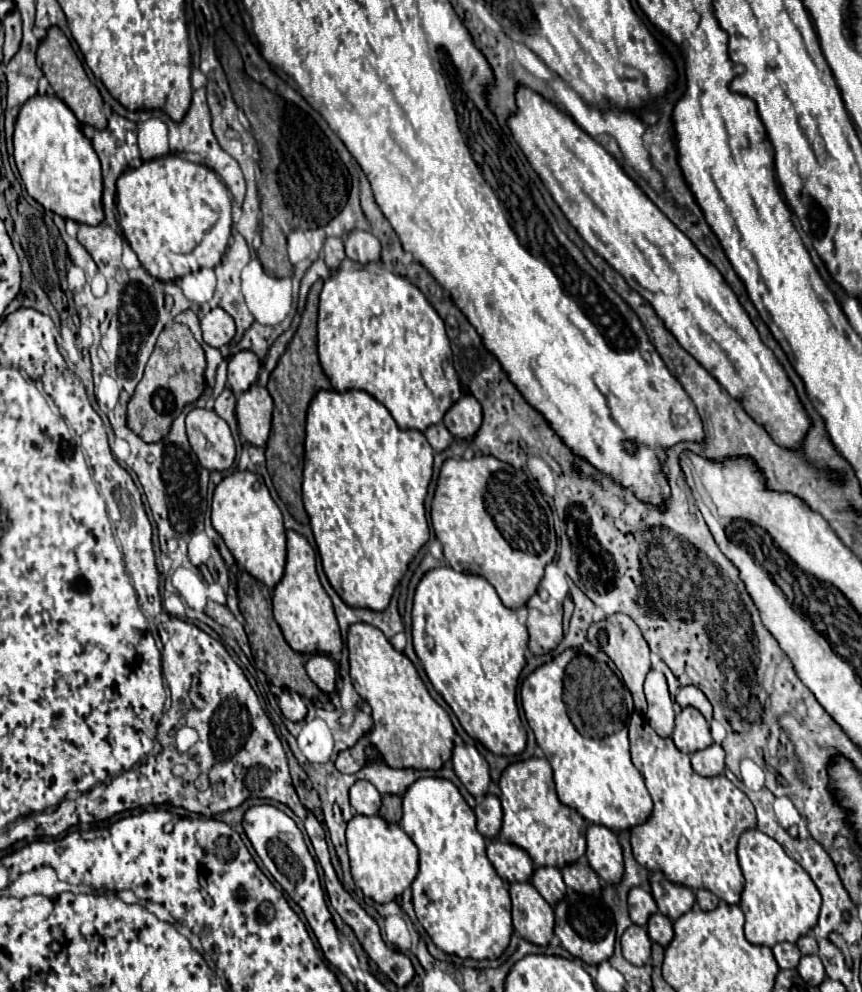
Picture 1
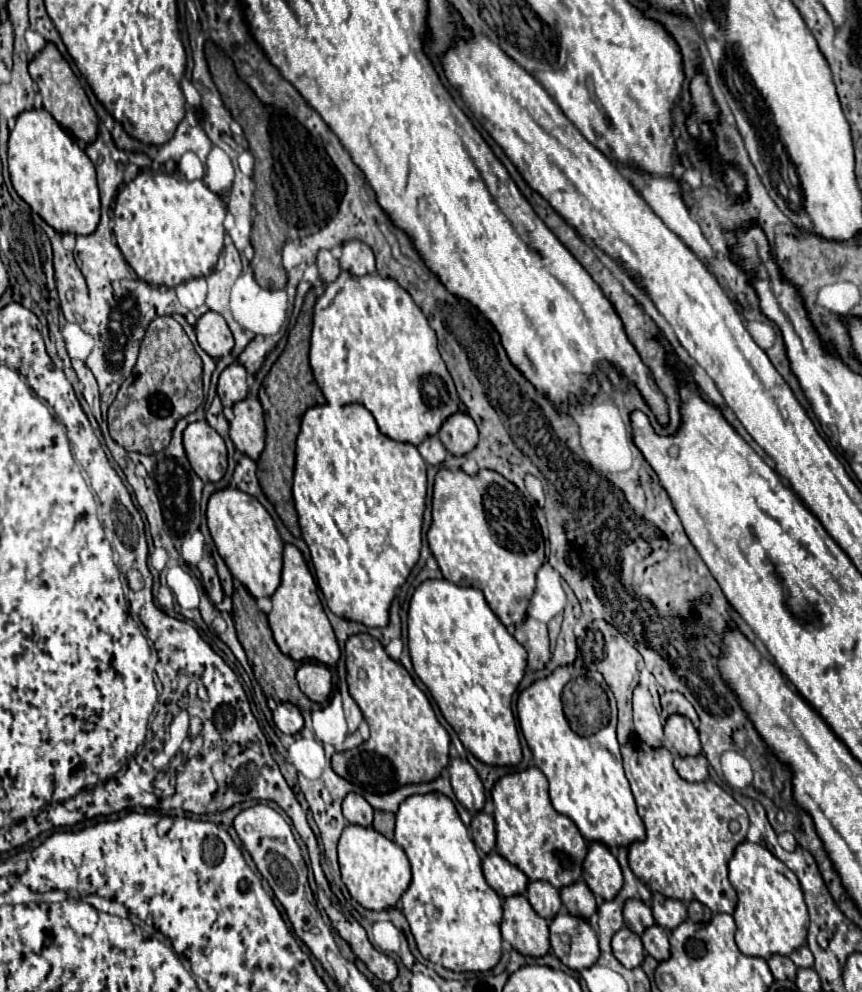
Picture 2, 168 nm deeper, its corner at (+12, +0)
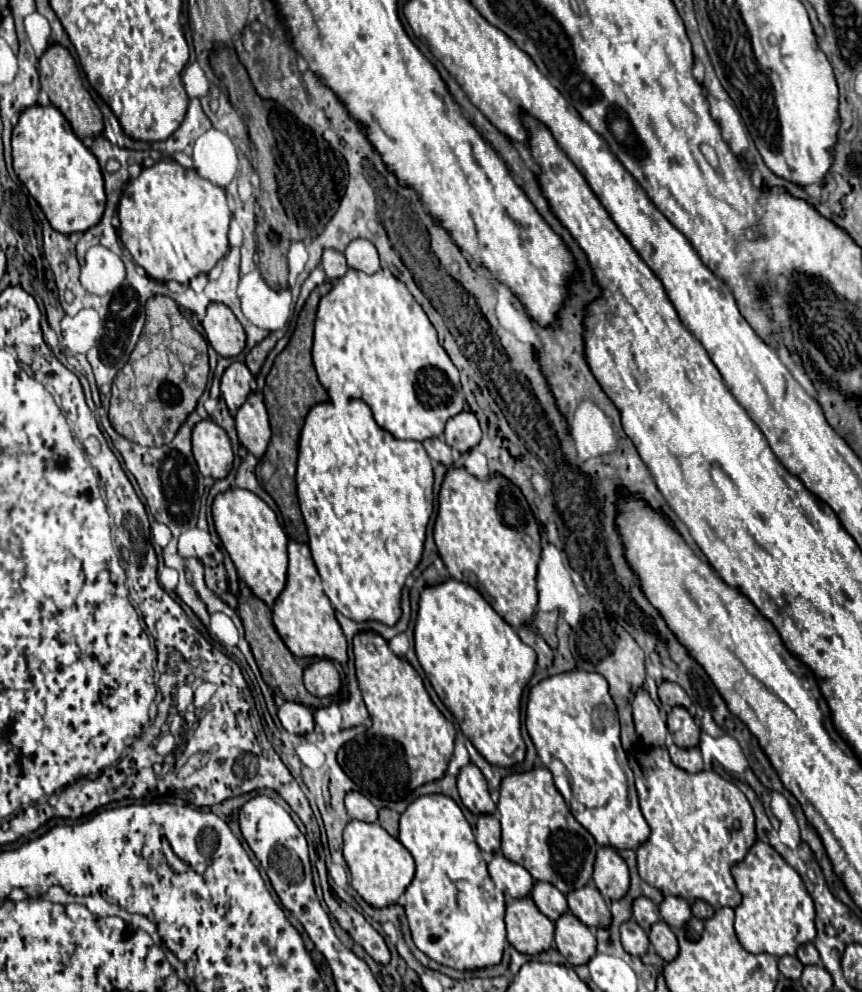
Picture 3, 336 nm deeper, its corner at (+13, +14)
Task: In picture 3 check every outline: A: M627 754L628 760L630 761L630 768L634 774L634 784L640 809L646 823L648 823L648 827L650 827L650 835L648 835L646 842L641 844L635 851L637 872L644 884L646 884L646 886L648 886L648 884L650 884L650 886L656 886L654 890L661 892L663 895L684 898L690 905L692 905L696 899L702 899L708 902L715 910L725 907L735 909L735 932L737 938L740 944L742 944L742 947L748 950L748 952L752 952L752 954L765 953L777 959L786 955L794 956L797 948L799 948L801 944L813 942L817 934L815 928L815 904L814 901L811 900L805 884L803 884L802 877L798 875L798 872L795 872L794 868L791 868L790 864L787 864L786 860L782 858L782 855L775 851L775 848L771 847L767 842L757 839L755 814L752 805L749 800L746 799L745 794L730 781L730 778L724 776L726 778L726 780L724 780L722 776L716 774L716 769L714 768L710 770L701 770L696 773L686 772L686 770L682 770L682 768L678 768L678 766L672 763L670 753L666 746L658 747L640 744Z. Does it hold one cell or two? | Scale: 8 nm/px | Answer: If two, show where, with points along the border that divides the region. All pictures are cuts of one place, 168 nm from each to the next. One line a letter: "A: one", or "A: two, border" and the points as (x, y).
A: two, border (757, 839), (745, 855), (730, 869), (736, 889), (741, 896), (735, 909)

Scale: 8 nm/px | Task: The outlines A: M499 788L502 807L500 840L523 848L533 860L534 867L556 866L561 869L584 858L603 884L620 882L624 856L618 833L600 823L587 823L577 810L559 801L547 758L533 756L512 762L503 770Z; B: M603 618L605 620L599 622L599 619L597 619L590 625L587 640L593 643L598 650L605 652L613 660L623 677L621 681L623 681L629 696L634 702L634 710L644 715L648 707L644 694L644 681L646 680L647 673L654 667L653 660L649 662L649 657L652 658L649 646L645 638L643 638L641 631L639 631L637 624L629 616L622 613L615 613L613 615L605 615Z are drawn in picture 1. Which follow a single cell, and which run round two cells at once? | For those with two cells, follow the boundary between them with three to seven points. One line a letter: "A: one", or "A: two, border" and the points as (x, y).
A: two, border (588, 823), (585, 830), (583, 857)
B: one

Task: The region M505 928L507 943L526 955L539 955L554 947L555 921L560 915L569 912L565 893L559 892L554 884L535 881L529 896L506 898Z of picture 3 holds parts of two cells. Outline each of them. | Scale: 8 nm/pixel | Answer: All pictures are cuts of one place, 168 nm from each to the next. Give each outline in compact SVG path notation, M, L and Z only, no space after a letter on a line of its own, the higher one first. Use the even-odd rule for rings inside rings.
M535 881L529 896L534 900L539 912L550 920L556 921L560 915L569 912L565 893L559 892L554 884Z
M530 896L506 898L507 943L526 955L539 955L554 947L555 921L542 915Z

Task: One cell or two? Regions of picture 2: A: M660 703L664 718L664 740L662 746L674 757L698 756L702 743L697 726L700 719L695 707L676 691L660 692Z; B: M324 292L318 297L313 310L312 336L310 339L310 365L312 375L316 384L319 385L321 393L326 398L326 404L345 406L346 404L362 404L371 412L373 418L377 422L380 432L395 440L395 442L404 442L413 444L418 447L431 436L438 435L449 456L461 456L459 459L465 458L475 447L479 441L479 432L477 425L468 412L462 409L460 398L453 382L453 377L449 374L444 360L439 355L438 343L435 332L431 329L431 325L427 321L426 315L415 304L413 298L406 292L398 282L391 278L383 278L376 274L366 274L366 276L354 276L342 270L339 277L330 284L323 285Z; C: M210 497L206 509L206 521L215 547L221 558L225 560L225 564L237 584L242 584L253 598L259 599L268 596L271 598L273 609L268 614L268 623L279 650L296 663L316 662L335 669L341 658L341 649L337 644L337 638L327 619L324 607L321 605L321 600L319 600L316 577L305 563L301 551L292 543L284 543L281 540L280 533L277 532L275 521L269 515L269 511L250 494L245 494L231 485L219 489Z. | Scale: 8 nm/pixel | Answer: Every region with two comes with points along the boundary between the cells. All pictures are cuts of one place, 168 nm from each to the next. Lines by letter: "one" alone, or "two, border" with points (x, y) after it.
A: two, border (665, 716), (678, 713), (685, 716), (696, 726)
B: two, border (462, 409), (453, 413), (440, 426), (438, 434)
C: two, border (284, 543), (280, 584), (270, 596)

